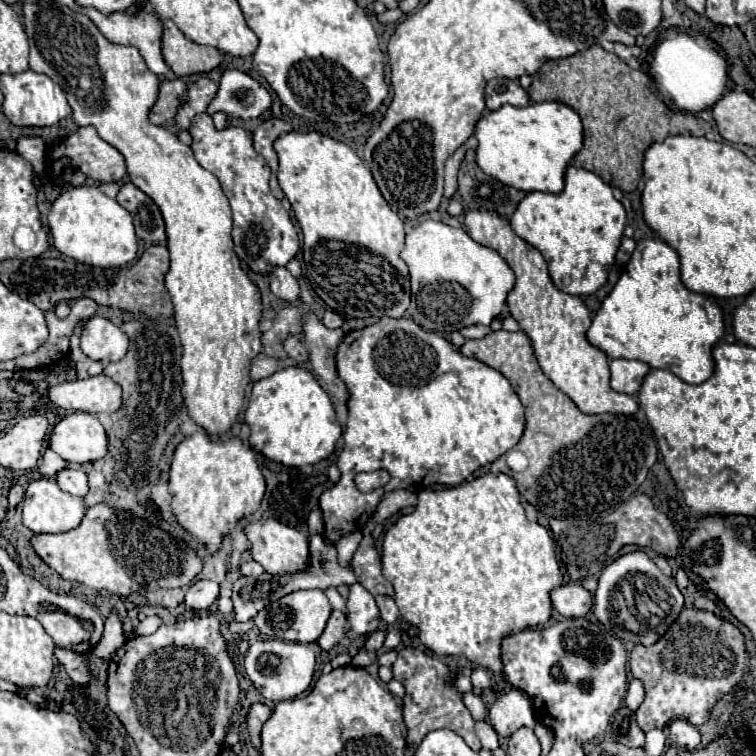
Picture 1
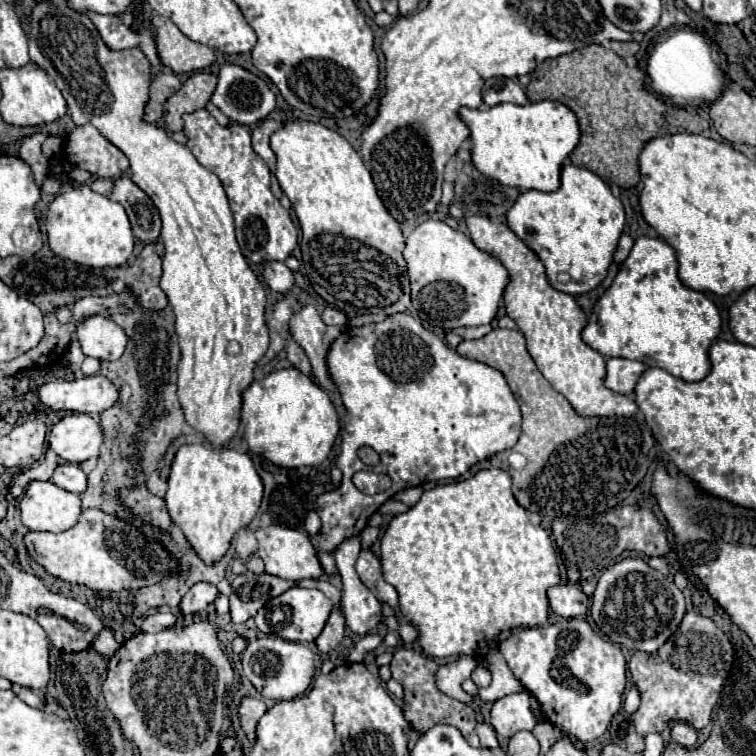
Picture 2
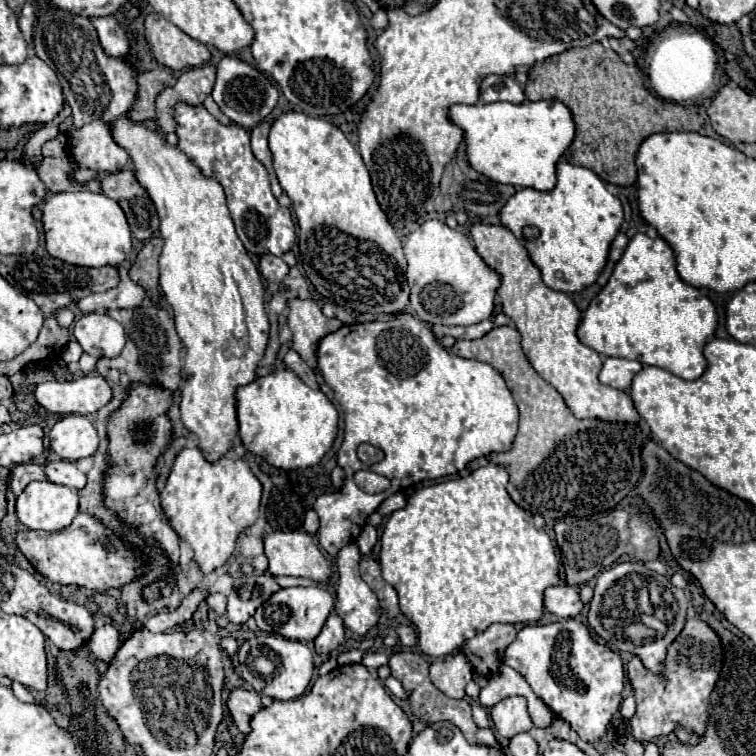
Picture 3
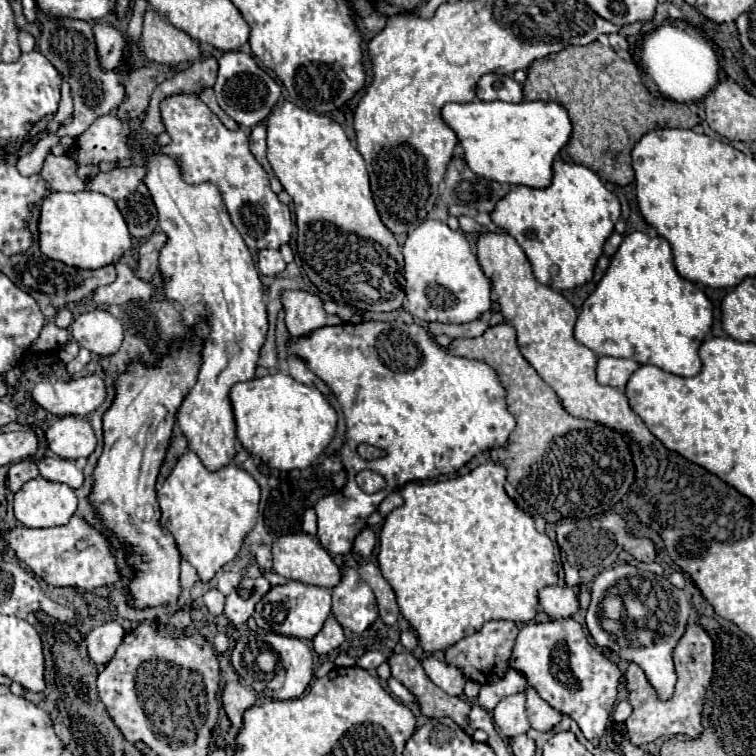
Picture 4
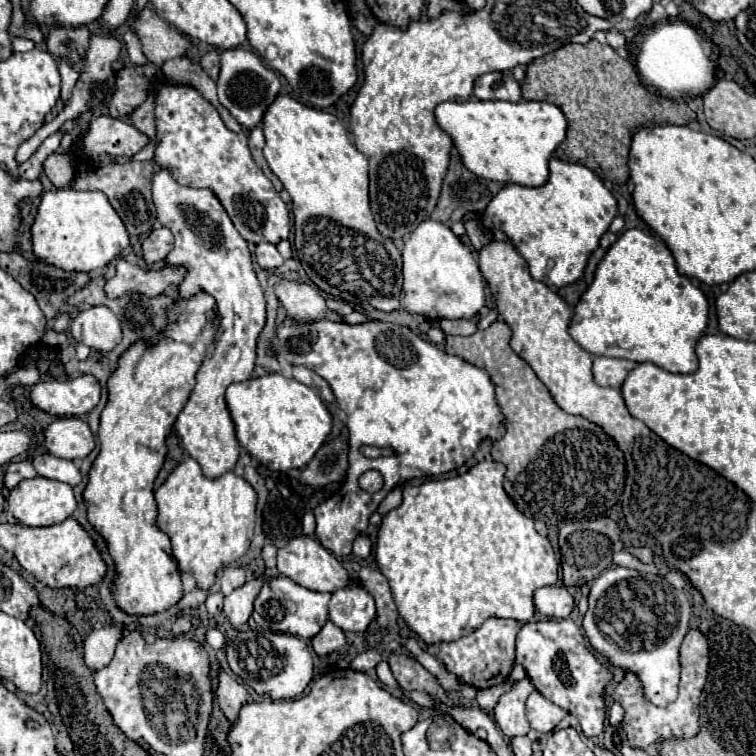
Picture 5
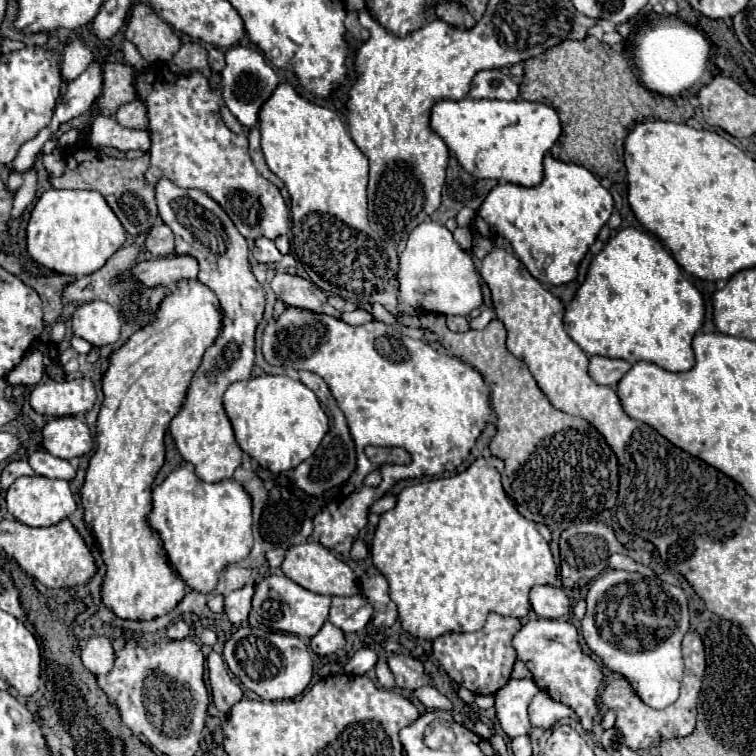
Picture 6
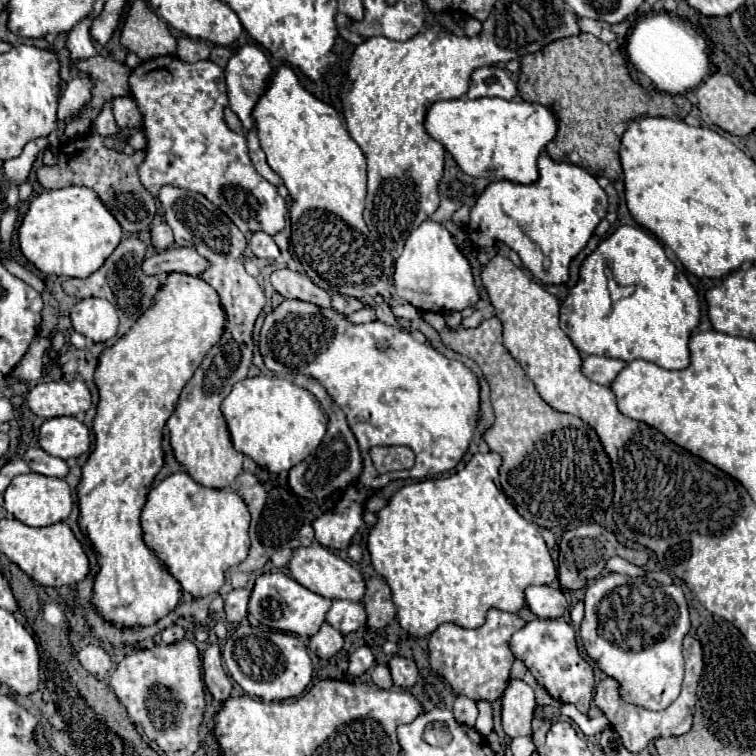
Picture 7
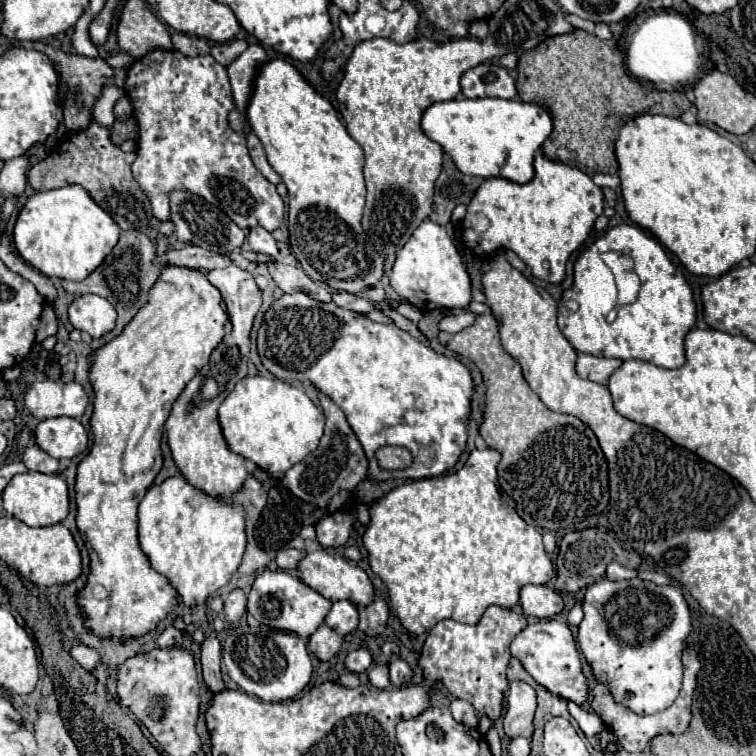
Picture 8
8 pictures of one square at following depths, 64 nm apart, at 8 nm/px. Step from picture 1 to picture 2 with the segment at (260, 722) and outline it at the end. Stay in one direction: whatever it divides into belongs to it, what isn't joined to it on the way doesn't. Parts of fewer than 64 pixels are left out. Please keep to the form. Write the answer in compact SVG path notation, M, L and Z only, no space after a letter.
M244 698L238 714L240 714L240 722L242 722L242 730L246 732L250 742L256 742L256 726L260 722L260 718L266 714L266 704L258 698Z

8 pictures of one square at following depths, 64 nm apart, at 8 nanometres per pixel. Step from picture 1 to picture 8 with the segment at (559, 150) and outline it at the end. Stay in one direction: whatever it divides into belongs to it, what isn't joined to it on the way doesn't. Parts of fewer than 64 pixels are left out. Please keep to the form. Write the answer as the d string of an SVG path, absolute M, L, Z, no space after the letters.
M460 96L434 102L422 116L424 134L450 154L460 172L482 178L506 178L518 184L534 178L534 154L552 134L552 128L552 118L542 106L502 98L470 100Z

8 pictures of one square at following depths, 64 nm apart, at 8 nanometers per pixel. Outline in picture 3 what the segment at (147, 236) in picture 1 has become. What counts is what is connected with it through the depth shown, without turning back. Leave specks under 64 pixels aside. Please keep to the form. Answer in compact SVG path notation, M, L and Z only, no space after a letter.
M120 170L116 174L104 176L102 188L108 198L122 206L134 238L150 240L158 232L160 220L156 208L130 170Z

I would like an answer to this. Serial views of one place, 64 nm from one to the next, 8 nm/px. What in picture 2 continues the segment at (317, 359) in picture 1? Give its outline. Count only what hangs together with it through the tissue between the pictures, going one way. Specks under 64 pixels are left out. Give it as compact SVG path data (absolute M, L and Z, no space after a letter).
M308 304L292 316L290 328L292 328L294 340L308 354L310 364L312 364L312 374L316 376L318 384L326 390L332 390L332 392L338 390L338 386L334 384L334 380L330 376L326 356L328 356L332 342L342 334L344 326L326 326L322 322L320 314L316 312L316 308Z

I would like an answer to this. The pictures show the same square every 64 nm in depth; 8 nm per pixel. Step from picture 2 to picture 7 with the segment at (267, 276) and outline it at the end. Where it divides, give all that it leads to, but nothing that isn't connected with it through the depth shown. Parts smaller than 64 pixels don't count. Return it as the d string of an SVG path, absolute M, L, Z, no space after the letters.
M264 232L252 234L250 250L252 250L252 254L256 258L268 258L268 260L278 260L280 258L280 250L278 250L274 238L268 236L268 234L264 234Z

